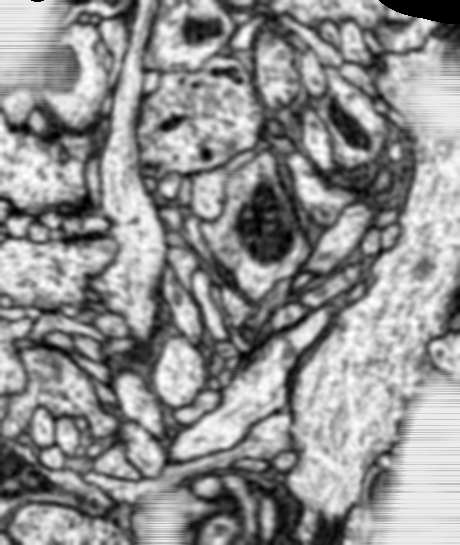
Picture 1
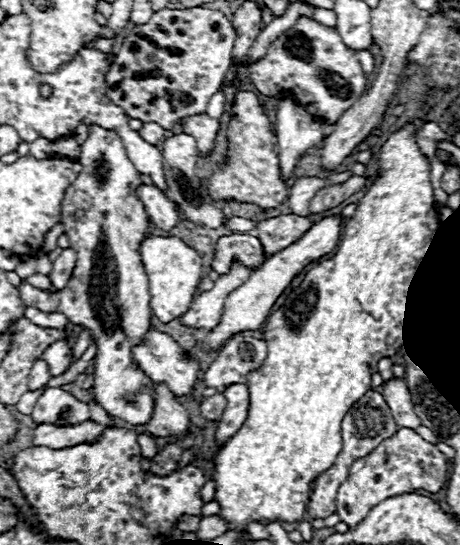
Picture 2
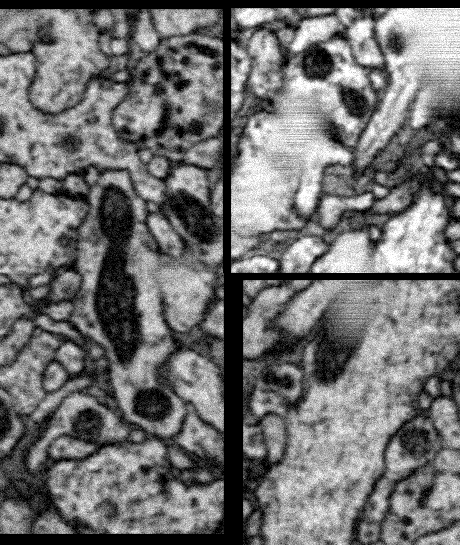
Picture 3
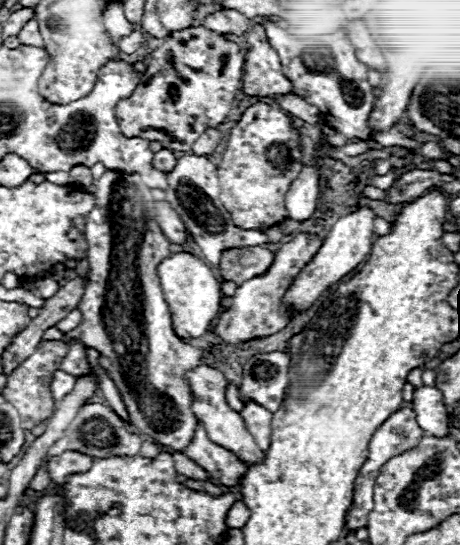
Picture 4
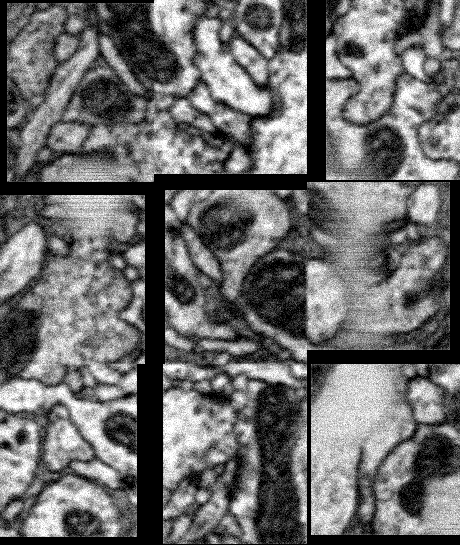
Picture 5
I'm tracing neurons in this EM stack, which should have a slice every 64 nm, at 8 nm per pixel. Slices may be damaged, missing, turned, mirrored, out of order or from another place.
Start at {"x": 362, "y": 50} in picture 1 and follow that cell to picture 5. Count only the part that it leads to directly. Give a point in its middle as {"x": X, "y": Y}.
{"x": 203, "y": 256}

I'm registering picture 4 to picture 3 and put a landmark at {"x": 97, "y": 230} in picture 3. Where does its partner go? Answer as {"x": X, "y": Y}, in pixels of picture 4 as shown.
{"x": 105, "y": 222}

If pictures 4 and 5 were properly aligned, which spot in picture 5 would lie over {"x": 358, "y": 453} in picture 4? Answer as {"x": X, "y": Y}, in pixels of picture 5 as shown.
{"x": 360, "y": 452}

